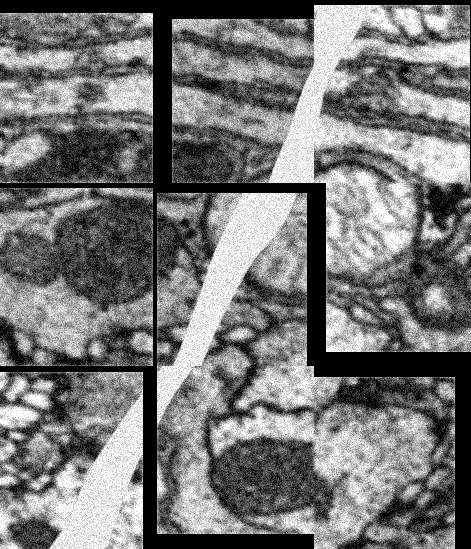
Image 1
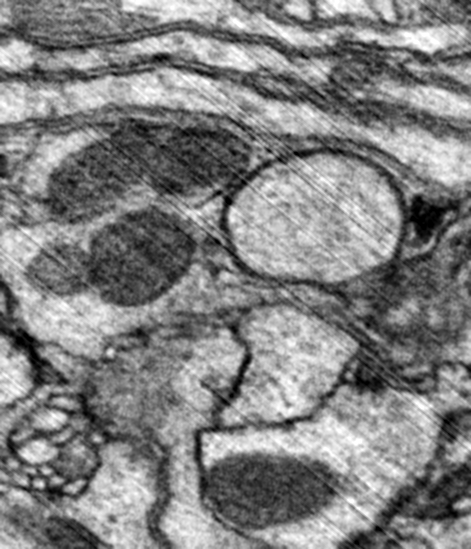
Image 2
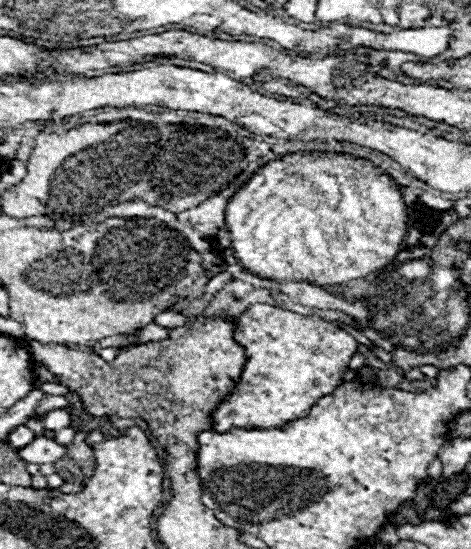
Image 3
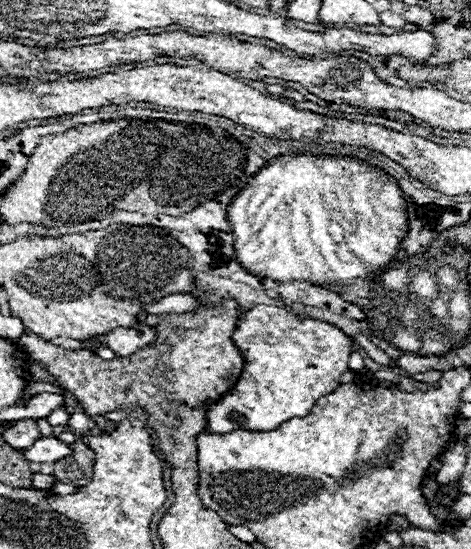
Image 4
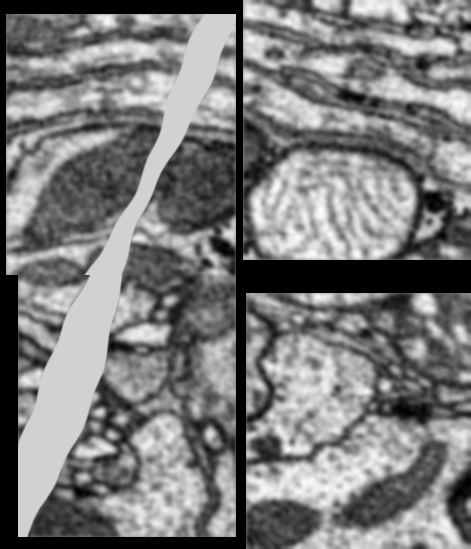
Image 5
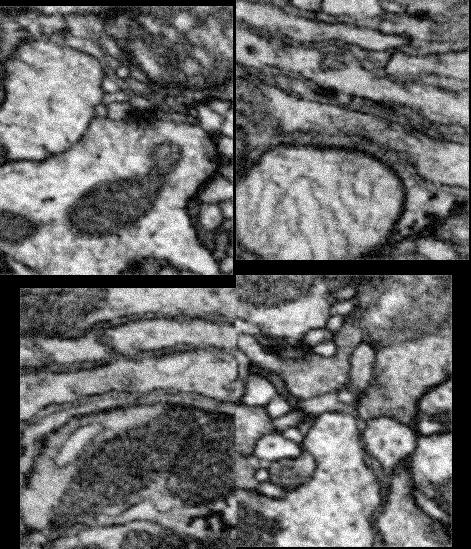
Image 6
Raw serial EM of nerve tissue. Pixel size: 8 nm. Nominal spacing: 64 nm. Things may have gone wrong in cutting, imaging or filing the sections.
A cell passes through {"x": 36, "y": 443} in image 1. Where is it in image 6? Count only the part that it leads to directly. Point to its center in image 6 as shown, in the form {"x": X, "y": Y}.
{"x": 290, "y": 474}

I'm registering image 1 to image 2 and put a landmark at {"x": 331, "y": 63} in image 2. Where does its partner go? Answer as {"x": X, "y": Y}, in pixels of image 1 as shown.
{"x": 350, "y": 77}

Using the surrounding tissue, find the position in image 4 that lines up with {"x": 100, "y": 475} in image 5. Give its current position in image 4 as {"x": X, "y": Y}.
{"x": 60, "y": 477}

